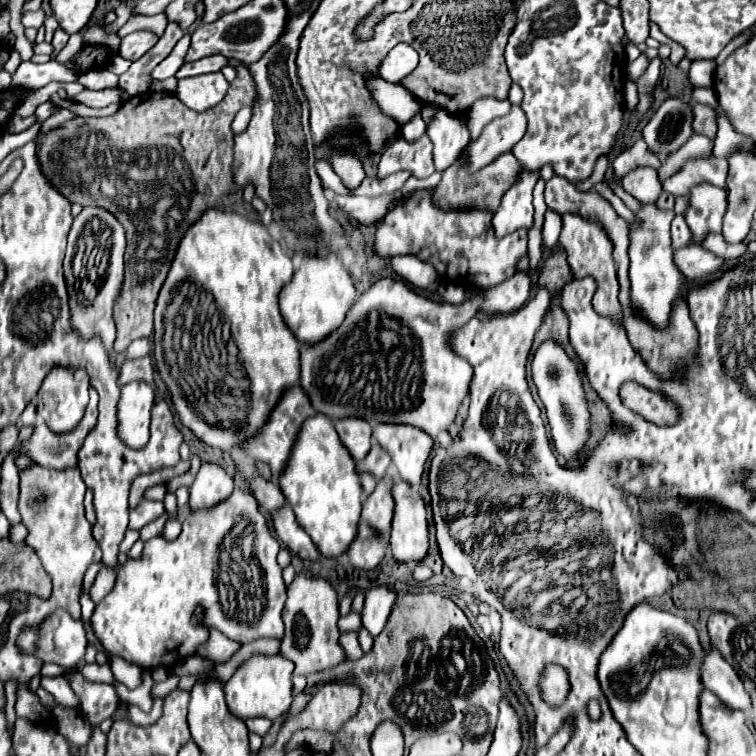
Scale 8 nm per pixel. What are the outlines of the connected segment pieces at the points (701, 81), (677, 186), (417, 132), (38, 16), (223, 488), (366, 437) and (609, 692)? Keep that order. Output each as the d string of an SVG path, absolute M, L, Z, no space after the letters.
M697 59L691 63L691 69L689 69L689 81L693 83L693 87L709 87L713 85L713 75L715 75L715 67L717 63L715 61L703 61L703 59Z
M715 155L709 157L695 157L687 159L683 167L671 177L663 181L663 189L671 195L687 195L691 187L701 183L711 183L715 187L725 189L727 179L727 161L717 159Z
M421 115L413 117L413 119L411 119L409 123L405 123L403 129L401 129L401 137L405 137L407 141L417 141L423 133L425 133L425 123L423 123Z
M43 9L33 11L33 13L25 13L23 19L21 19L23 27L35 27L35 29L39 29L39 27L43 25L43 21L45 21L45 13L43 13Z
M203 463L195 483L189 489L189 509L191 513L201 509L211 509L231 495L235 481L219 465Z
M339 419L335 423L337 435L355 461L365 459L371 449L371 427L365 419Z
M639 603L637 607L633 607L627 613L623 627L617 631L617 635L611 639L607 649L601 653L599 667L597 667L597 679L601 683L601 689L609 701L609 707L611 707L615 719L623 725L627 739L635 747L639 745L637 743L639 741L639 719L681 717L681 715L697 717L699 691L703 689L703 685L699 681L701 659L703 659L703 649L699 645L697 631L683 617L665 613L657 607L653 607L651 603Z

